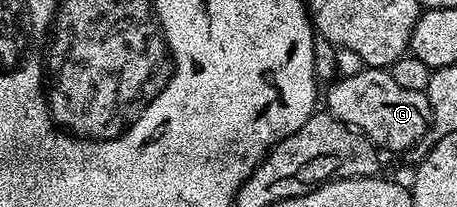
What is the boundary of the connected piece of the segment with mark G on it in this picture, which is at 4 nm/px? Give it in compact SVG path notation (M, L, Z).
M362 67L359 73L350 73L339 76L329 86L326 93L325 112L331 113L336 119L343 121L345 125L351 125L353 129L363 133L371 143L379 150L391 149L394 153L402 153L413 150L414 146L424 139L424 135L430 129L430 104L423 91L408 91L396 84L396 79L382 67Z

